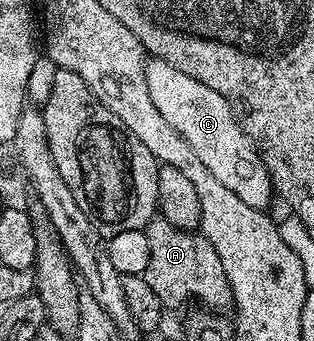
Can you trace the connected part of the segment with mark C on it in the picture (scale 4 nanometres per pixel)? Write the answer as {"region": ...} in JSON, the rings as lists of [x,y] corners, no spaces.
{"region":[[[153,57],[146,62],[147,93],[151,93],[151,101],[155,101],[155,109],[195,149],[195,157],[207,165],[211,177],[220,181],[226,189],[231,189],[239,201],[246,205],[268,208],[268,203],[275,199],[273,182],[269,170],[261,160],[261,155],[254,147],[249,136],[237,121],[237,116],[229,108],[229,102],[215,89],[203,85],[203,81],[195,81],[195,77],[187,77],[187,73],[179,73],[175,65],[167,65],[167,61]]]}

